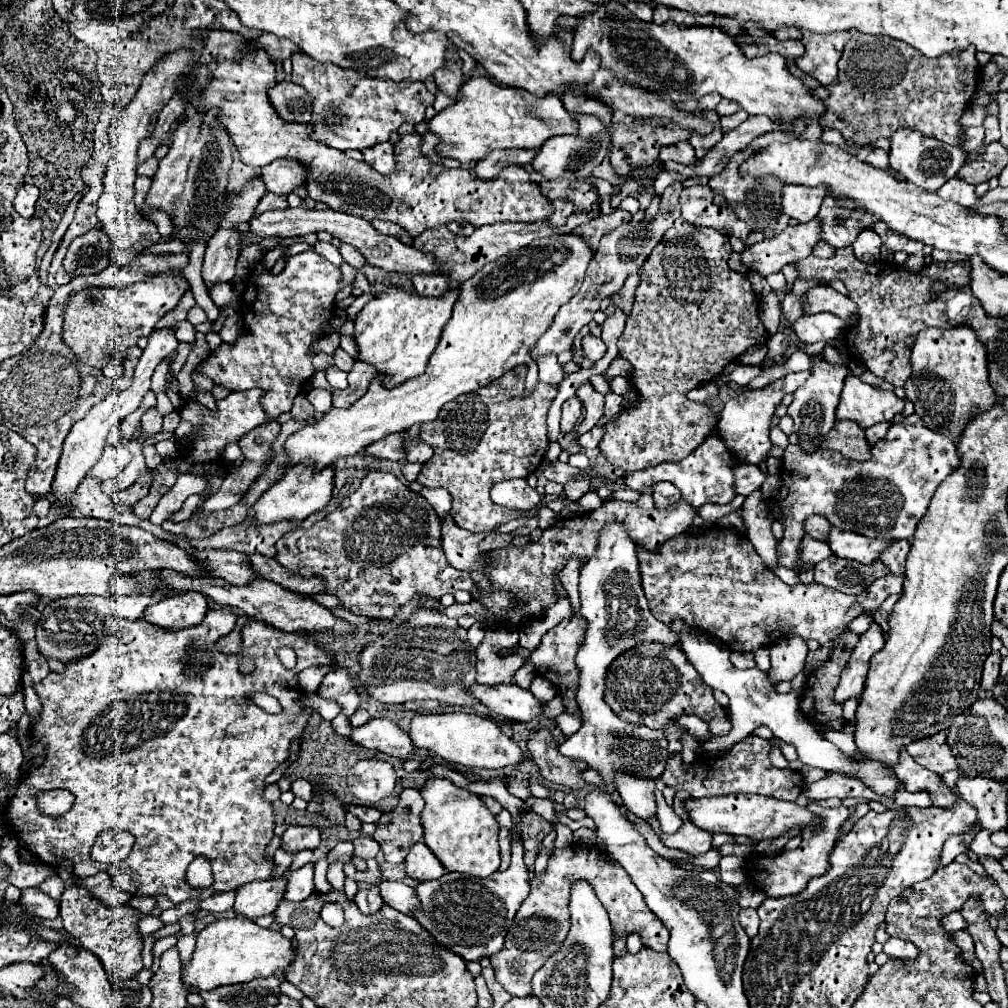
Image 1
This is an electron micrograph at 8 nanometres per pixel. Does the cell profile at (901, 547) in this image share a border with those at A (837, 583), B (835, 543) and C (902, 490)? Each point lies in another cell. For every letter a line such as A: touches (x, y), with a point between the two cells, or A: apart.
A: touches (885, 565)
B: touches (885, 549)
C: touches (902, 539)

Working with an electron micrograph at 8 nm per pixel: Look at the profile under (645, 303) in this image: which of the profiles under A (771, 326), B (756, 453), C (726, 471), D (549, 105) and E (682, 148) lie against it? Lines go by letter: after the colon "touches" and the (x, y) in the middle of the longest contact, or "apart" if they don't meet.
A: touches (761, 320)
B: touches (716, 422)
C: touches (671, 460)
D: apart
E: apart

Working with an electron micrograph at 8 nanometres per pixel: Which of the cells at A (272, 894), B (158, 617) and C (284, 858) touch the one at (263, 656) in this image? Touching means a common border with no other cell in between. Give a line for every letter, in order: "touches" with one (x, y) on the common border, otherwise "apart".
A: touches (253, 881)
B: touches (176, 629)
C: touches (274, 868)

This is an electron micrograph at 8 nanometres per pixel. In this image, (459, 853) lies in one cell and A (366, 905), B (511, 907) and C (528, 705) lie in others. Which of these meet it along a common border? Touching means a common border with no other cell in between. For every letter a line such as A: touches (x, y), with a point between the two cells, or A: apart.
A: apart
B: touches (455, 785)
C: apart

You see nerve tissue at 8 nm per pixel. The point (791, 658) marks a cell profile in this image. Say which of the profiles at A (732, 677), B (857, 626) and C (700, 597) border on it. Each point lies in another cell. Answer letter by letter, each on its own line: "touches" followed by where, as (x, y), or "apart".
A: touches (769, 678)
B: apart
C: touches (786, 635)

